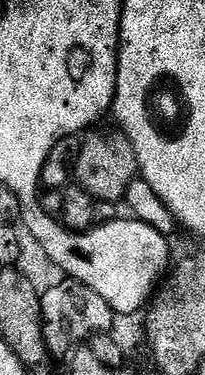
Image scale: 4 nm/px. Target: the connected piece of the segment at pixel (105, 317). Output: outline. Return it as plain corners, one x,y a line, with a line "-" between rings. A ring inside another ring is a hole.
74,278
61,281
55,286
48,287
47,290
43,289
40,294
44,340
51,355
54,356
69,355
75,348
81,347
83,343
93,338
95,334
105,334
112,330
116,317
108,300
104,300
100,292
88,288
88,284
80,284

